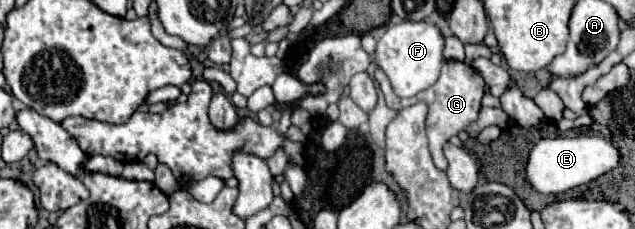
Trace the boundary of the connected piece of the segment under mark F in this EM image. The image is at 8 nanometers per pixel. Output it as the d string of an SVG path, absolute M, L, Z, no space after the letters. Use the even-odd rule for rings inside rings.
M400 22L390 26L386 34L378 40L374 60L380 70L388 76L392 90L400 98L412 98L418 92L426 90L438 80L440 68L444 64L444 36L436 24L430 22Z

